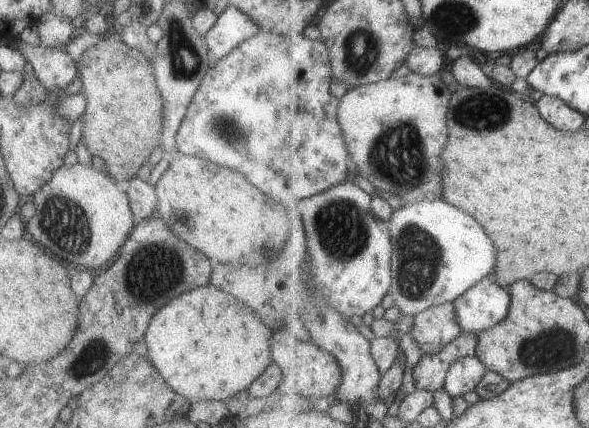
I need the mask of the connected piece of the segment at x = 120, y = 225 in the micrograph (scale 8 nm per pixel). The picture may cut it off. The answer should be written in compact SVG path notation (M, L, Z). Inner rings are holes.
M74 163L60 166L52 174L50 181L44 183L32 196L35 210L30 219L23 221L25 236L32 235L36 245L40 245L40 249L48 253L48 257L59 258L70 268L84 267L90 271L98 267L103 269L117 255L134 225L128 197L116 187L115 183L116 178L112 177L108 170L102 172L92 165Z

